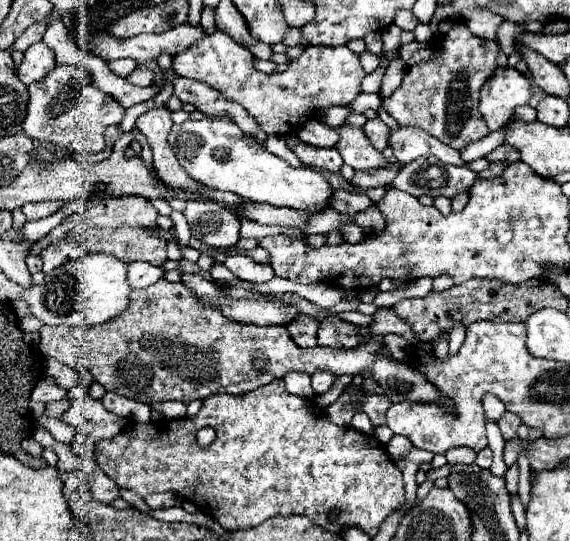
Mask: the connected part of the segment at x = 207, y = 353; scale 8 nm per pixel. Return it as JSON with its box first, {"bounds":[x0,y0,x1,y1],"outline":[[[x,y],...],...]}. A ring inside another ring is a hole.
{"bounds":[40,278,454,412],"outline":[[[162,278],[144,290],[132,290],[128,308],[104,324],[88,328],[44,326],[40,330],[40,350],[44,356],[74,370],[82,364],[106,390],[146,404],[164,400],[188,404],[218,392],[244,394],[276,378],[284,378],[284,374],[292,370],[310,376],[318,370],[330,370],[336,376],[354,376],[368,370],[392,402],[436,402],[444,412],[454,412],[452,400],[434,388],[424,374],[408,362],[382,354],[386,332],[414,338],[414,332],[408,324],[402,324],[392,308],[378,308],[368,328],[368,340],[352,350],[322,346],[300,348],[288,336],[286,328],[234,324],[234,320],[220,316],[218,308],[202,304],[182,282],[176,284]]]}

